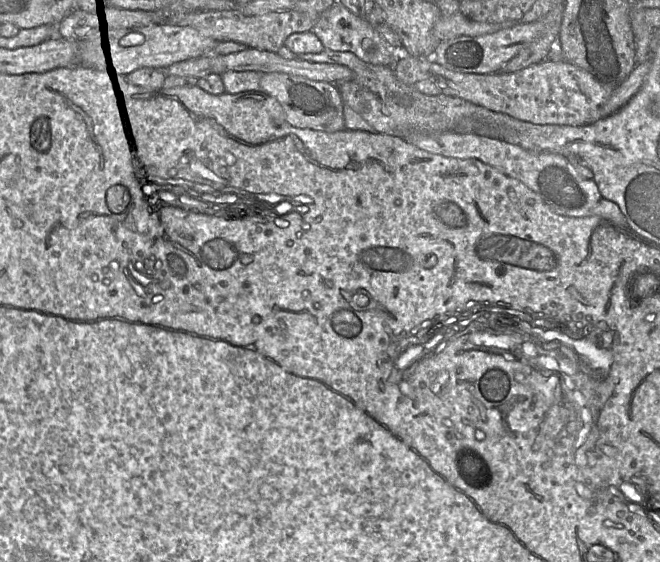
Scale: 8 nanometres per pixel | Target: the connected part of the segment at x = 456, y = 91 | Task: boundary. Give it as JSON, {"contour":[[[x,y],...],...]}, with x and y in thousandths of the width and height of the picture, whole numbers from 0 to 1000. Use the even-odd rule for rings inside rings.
{"contour":[[[635,103],[668,165],[698,174],[814,222],[894,222],[911,212],[911,192],[929,160],[905,144],[892,128],[859,110],[832,105],[777,130],[708,132],[679,125],[655,103]]]}

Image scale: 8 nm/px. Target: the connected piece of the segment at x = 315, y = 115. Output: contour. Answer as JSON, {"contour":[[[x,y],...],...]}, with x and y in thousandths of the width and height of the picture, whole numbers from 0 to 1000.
{"contour":[[[426,128],[398,132],[394,162],[415,173],[429,189],[441,222],[458,230],[511,235],[523,230],[521,189],[512,148],[473,142]]]}

